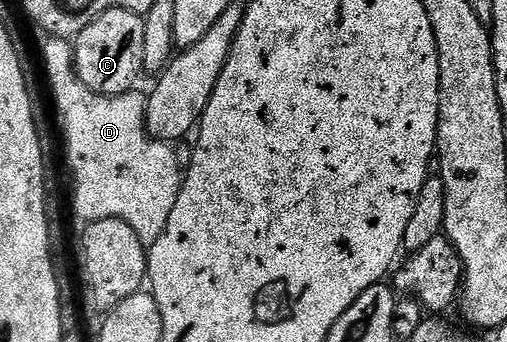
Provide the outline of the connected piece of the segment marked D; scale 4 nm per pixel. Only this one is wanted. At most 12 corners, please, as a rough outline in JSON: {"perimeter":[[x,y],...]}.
{"perimeter":[[45,44],[73,212],[167,230],[183,179],[145,128],[146,93],[104,96],[73,44]]}

